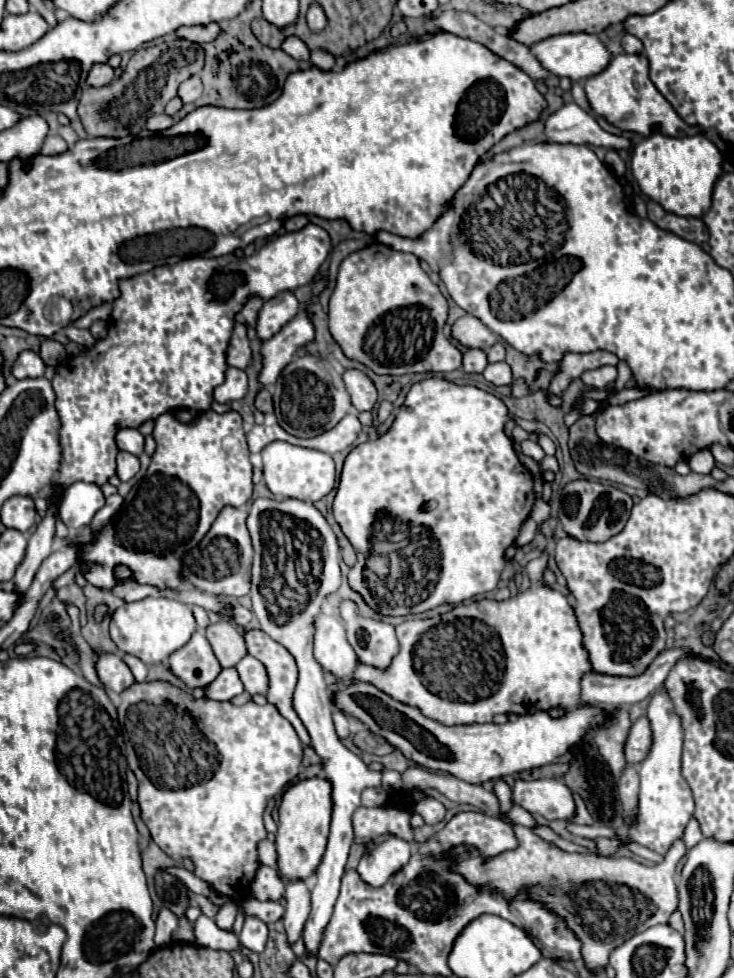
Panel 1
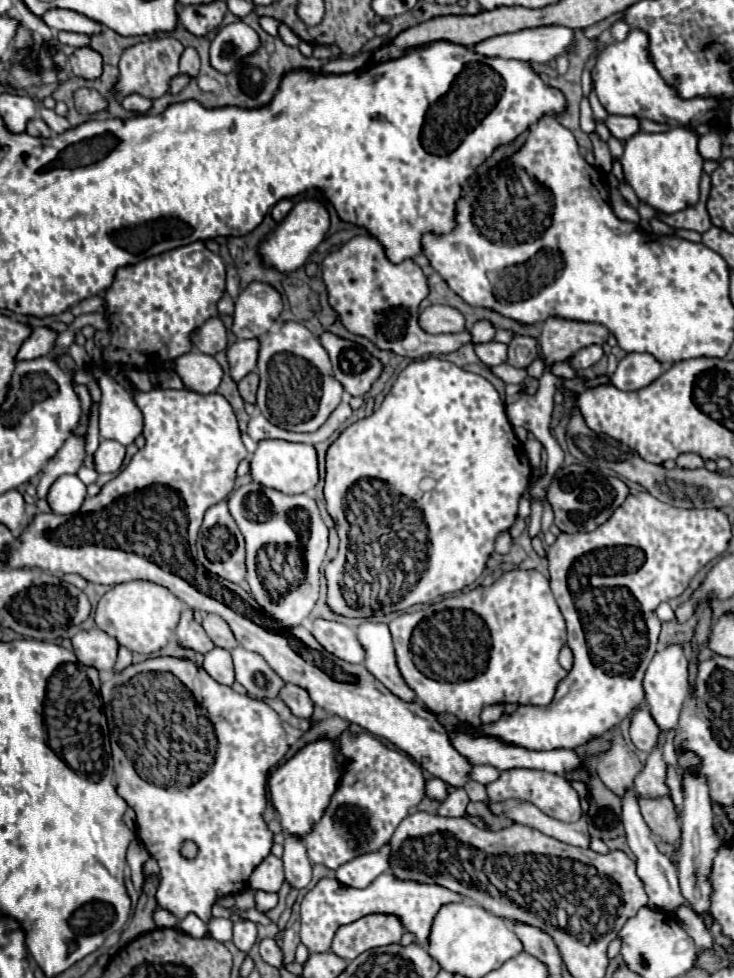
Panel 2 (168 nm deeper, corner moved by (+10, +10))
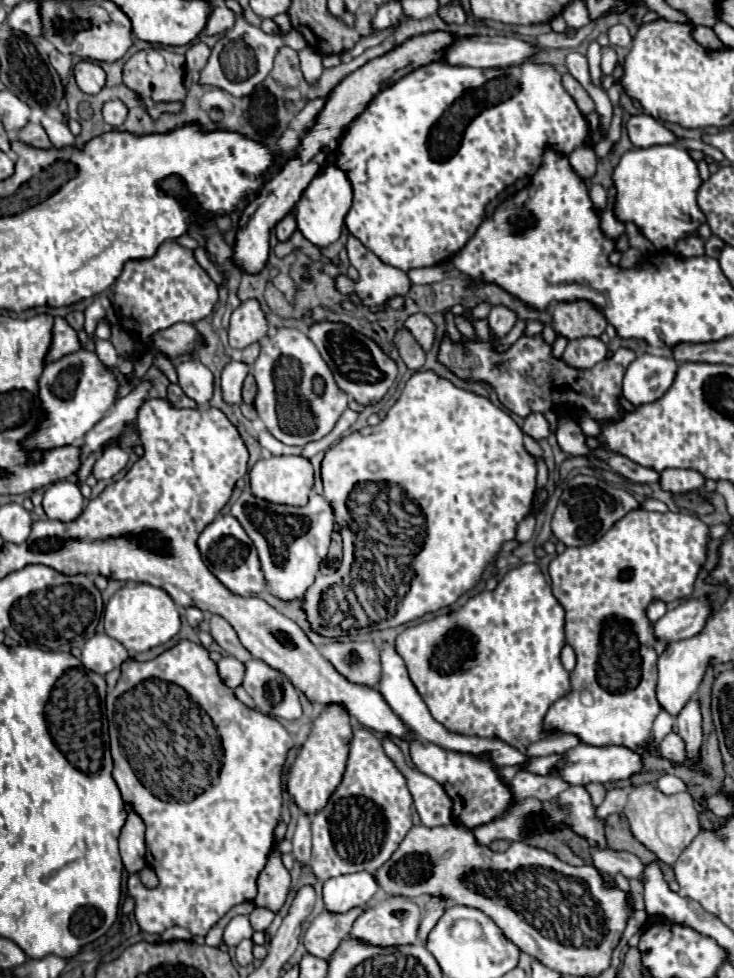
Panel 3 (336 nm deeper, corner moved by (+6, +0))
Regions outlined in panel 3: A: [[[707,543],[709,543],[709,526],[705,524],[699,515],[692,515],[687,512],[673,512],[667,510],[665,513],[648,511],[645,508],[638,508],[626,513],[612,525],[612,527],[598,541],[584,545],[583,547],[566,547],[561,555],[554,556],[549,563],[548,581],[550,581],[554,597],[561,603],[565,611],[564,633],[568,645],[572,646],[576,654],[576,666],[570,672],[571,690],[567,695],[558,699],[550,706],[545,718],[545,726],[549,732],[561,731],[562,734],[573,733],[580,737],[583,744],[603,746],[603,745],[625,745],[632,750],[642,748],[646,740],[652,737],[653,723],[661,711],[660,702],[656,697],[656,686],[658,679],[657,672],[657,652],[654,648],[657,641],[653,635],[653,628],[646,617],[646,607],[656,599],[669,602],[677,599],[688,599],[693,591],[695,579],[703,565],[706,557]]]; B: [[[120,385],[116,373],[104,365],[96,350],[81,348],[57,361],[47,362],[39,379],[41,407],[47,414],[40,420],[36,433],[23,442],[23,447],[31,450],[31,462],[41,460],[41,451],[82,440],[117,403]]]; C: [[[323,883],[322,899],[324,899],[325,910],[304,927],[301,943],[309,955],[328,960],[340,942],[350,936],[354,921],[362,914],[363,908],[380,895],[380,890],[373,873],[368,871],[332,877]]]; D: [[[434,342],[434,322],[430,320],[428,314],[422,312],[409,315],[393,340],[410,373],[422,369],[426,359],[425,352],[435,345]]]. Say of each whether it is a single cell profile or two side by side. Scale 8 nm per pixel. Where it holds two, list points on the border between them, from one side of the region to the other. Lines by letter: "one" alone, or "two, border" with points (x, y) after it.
A: one
B: one
C: two, border (362, 908), (355, 907), (340, 913), (324, 910)
D: two, border (403, 328), (409, 332), (425, 351)

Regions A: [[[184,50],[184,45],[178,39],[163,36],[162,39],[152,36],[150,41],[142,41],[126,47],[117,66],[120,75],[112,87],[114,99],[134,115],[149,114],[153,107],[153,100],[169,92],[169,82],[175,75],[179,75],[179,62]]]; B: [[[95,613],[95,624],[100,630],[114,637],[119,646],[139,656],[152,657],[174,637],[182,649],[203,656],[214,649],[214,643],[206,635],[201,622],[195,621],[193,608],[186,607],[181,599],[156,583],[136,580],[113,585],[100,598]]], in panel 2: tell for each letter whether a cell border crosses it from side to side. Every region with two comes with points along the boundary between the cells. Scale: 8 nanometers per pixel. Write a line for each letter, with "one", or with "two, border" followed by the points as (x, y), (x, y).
A: two, border (152, 100), (140, 93), (133, 93), (128, 94), (120, 102)
B: two, border (186, 607), (179, 616), (174, 636)

